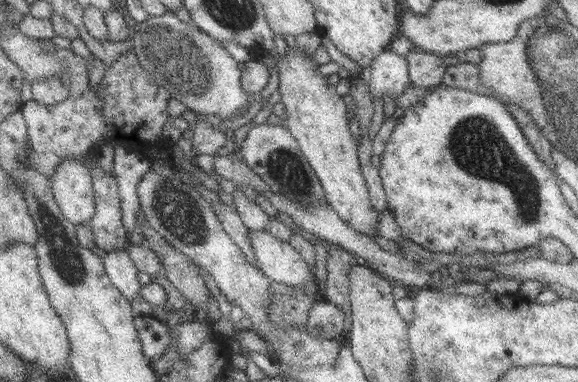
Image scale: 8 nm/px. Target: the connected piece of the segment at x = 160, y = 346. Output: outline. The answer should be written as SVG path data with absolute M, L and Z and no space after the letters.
M135 315L134 324L143 354L148 360L151 361L167 353L172 337L163 321L153 315Z

